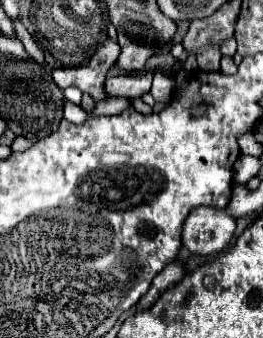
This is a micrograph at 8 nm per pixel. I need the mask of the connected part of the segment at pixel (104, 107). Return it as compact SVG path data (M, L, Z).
M113 97L113 99L107 99L107 101L99 101L99 103L93 107L91 117L99 117L99 115L117 115L117 113L125 111L127 107L131 107L127 99L123 99L123 97L117 97L117 99L115 99L115 97Z

